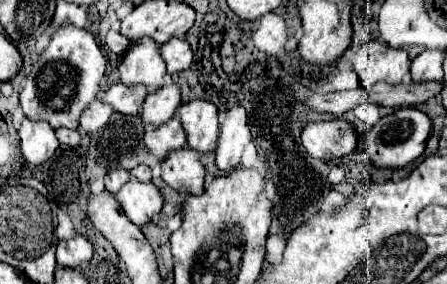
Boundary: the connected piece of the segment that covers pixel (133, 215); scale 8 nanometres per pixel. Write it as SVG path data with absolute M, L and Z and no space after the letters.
M131 178L115 198L121 202L121 208L127 218L139 228L147 226L149 222L157 222L159 212L163 208L161 192L151 182L141 184L135 182L135 178Z

